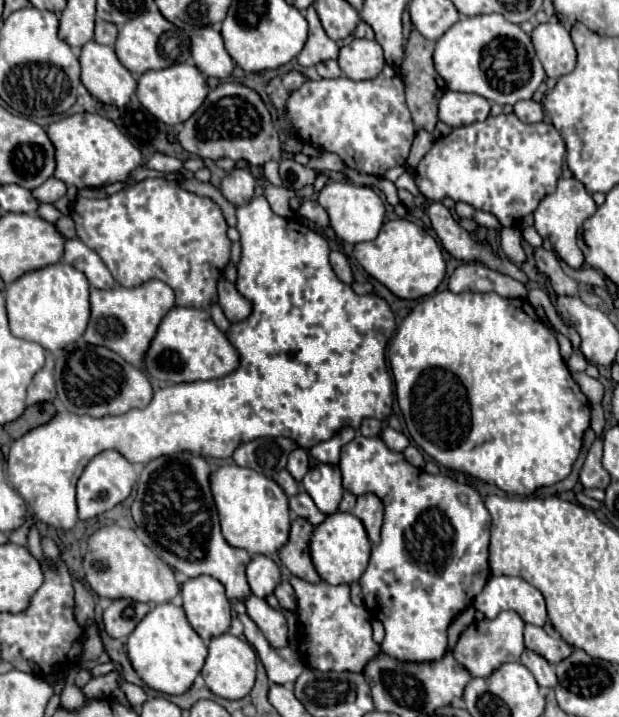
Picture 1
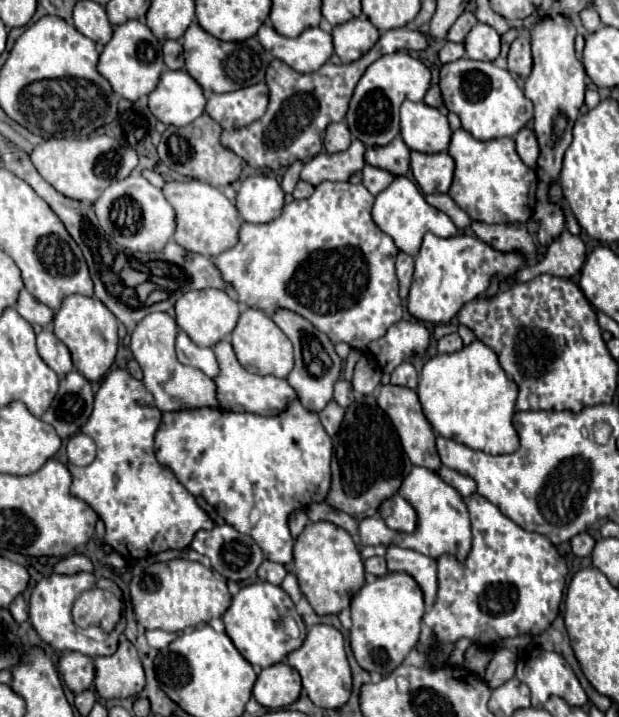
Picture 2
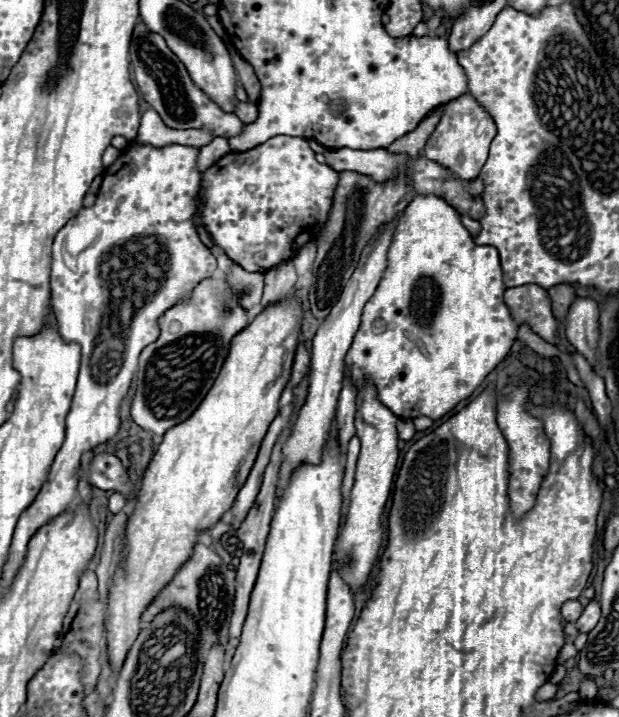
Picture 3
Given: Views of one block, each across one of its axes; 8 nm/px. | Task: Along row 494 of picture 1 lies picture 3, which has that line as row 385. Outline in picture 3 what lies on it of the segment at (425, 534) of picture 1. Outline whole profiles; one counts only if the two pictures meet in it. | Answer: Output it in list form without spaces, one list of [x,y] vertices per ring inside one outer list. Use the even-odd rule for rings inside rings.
[[[417,195],[415,199],[405,208],[400,217],[400,240],[394,240],[390,244],[388,250],[388,268],[374,292],[374,296],[366,302],[364,306],[364,314],[362,314],[362,322],[360,328],[354,336],[354,342],[346,354],[346,366],[350,370],[350,376],[354,378],[356,384],[360,384],[364,378],[370,378],[376,388],[378,388],[378,398],[382,400],[382,404],[386,408],[390,408],[396,416],[400,418],[432,418],[438,420],[444,414],[448,414],[450,410],[454,410],[454,406],[466,398],[472,396],[472,392],[484,382],[484,378],[506,358],[506,354],[510,352],[516,334],[518,334],[518,324],[514,322],[510,308],[504,304],[504,280],[502,280],[502,268],[500,268],[500,260],[498,260],[498,250],[494,246],[480,246],[472,240],[470,232],[466,230],[466,226],[460,220],[460,214],[442,198],[428,195]]]

